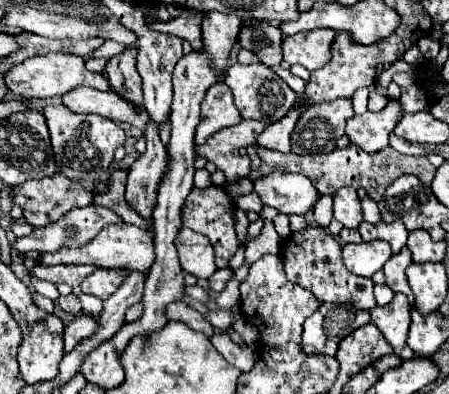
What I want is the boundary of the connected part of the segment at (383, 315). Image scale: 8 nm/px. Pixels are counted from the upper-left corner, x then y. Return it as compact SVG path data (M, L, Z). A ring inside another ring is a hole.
M395 294L387 306L373 308L371 322L383 332L395 354L399 354L403 360L411 360L415 356L415 352L407 346L407 332L411 324L411 306L407 296Z

